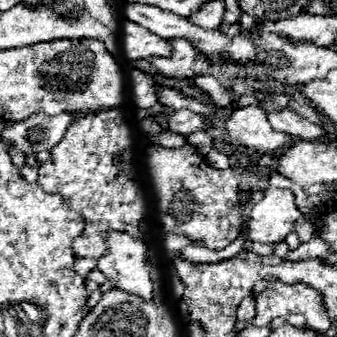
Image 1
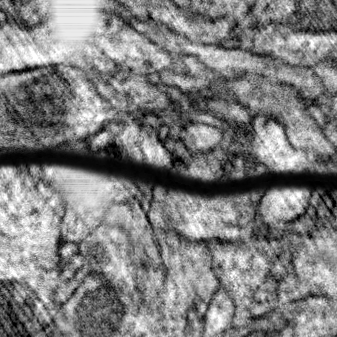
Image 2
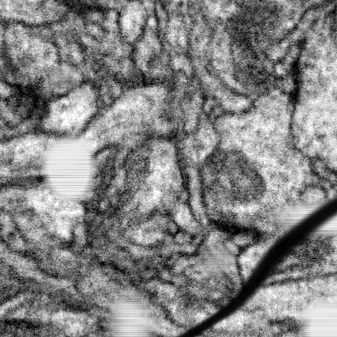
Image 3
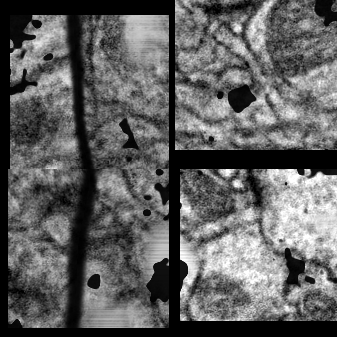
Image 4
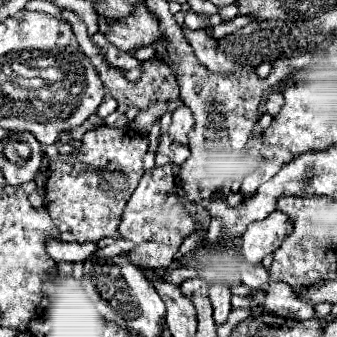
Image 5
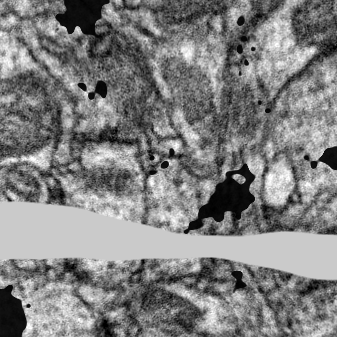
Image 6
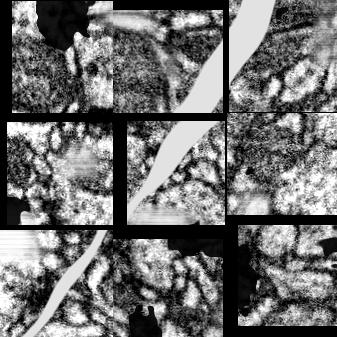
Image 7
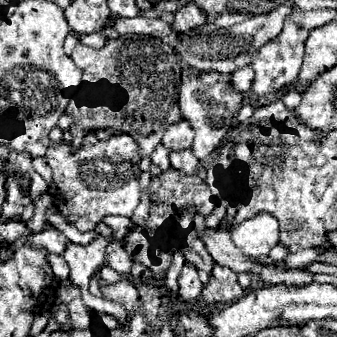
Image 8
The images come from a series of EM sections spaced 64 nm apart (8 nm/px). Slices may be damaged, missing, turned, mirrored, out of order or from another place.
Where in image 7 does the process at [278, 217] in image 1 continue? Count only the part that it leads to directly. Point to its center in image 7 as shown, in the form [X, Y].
[277, 238]

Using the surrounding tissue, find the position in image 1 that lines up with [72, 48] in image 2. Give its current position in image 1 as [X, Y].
[98, 21]

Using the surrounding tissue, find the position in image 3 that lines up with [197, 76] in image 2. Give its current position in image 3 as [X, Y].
[143, 294]

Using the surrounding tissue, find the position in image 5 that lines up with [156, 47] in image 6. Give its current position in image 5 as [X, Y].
[197, 70]

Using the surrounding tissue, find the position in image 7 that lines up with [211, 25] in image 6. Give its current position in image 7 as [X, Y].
[272, 79]

